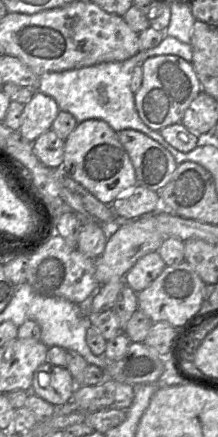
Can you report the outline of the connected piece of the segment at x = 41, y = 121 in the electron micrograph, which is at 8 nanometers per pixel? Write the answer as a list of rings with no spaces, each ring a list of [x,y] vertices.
[[[34,91],[31,99],[24,104],[18,133],[24,140],[33,143],[41,134],[51,129],[59,111],[60,108],[52,97]]]

